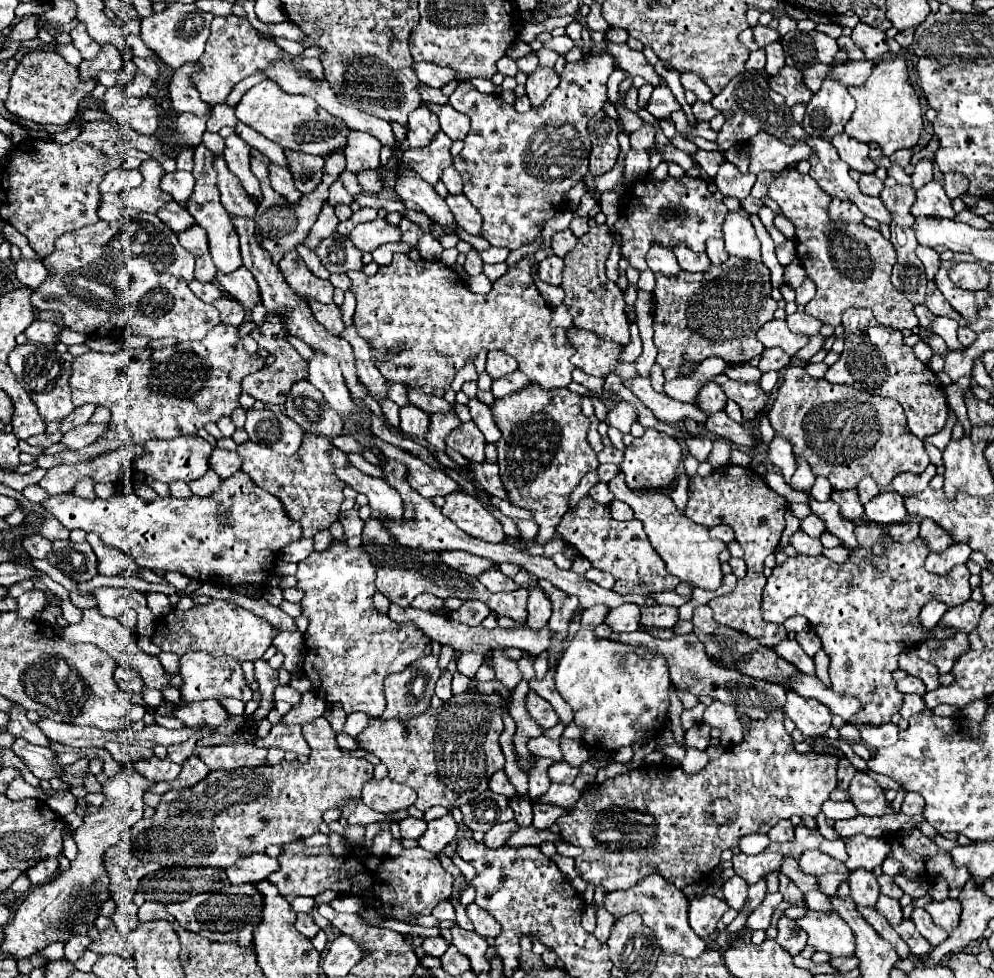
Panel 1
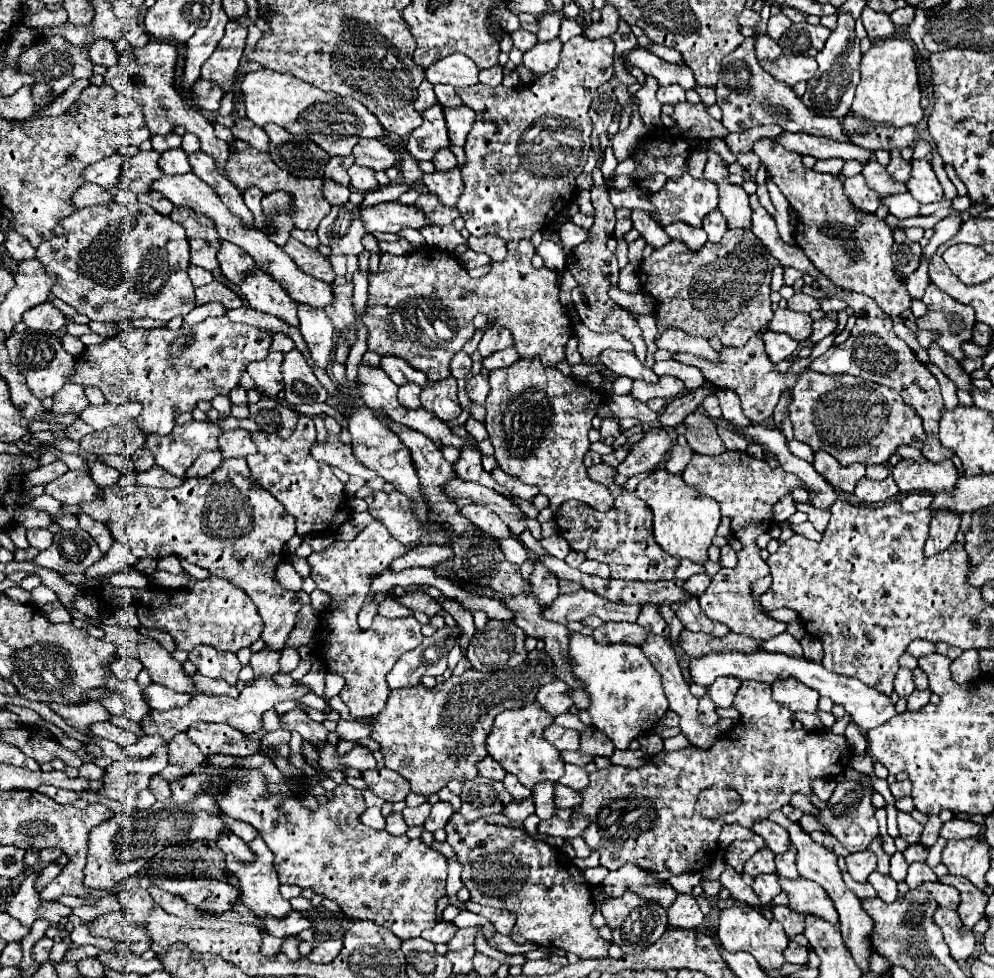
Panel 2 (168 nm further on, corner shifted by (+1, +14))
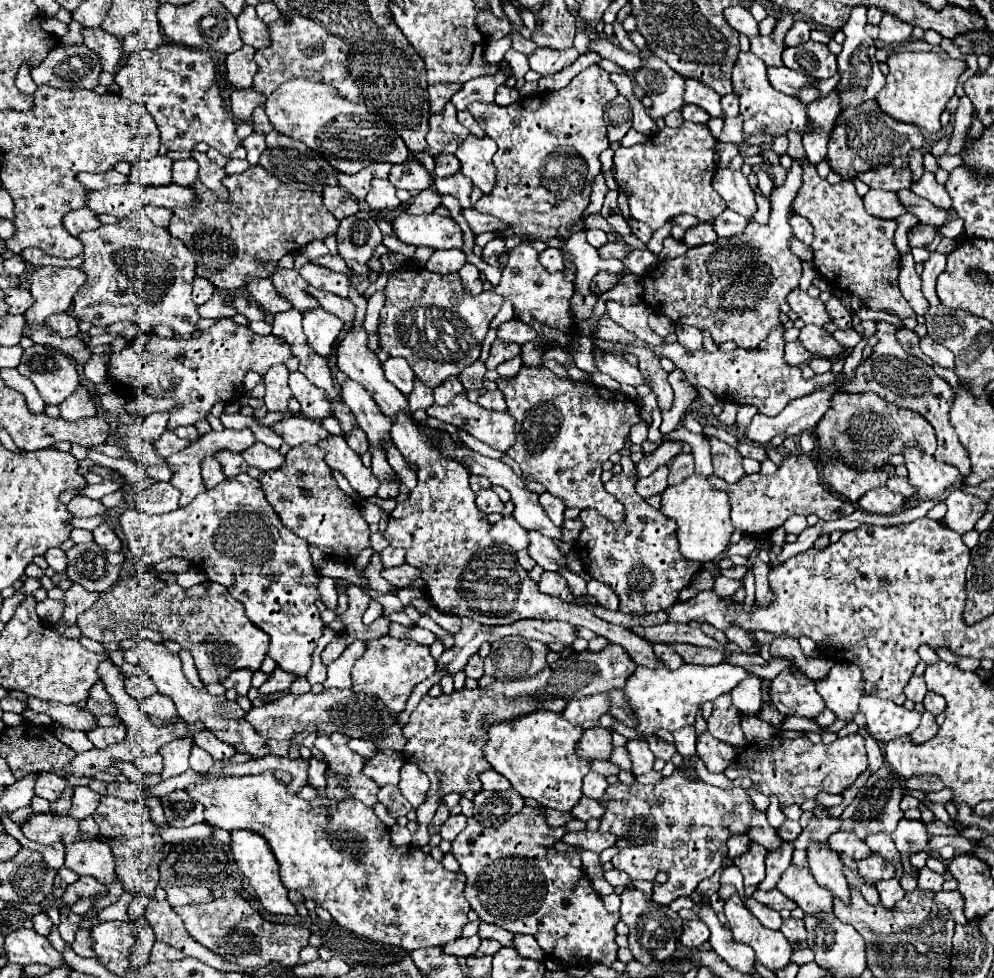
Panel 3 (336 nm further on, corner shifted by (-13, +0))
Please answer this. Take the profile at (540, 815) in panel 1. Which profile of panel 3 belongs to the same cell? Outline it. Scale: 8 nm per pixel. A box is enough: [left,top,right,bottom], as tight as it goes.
[572,796,604,822]

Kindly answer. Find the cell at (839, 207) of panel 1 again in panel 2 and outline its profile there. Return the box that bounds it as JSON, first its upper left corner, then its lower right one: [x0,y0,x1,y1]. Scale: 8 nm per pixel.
[844,174,880,212]

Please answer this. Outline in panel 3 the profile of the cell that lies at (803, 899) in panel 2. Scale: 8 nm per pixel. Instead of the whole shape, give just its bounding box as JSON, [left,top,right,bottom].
[778,866,832,914]

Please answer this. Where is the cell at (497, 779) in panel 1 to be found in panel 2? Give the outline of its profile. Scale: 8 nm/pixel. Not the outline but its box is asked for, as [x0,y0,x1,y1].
[476,756,506,780]

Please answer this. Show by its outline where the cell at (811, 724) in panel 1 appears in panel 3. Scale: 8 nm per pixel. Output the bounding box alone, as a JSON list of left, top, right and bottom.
[770,672,826,718]

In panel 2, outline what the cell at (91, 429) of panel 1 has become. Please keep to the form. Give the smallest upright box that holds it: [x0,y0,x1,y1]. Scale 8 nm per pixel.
[80,404,142,430]

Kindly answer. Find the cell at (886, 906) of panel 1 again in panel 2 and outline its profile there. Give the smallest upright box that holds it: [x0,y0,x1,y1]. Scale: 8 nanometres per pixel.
[868,872,898,902]

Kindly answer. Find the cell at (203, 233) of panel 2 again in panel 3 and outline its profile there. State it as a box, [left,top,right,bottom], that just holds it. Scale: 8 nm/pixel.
[168,164,340,290]

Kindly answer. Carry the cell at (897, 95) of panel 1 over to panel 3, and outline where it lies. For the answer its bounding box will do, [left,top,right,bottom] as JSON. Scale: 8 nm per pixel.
[876,52,966,132]

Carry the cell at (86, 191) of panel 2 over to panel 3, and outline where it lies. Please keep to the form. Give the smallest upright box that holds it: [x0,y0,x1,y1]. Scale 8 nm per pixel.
[64,208,102,234]

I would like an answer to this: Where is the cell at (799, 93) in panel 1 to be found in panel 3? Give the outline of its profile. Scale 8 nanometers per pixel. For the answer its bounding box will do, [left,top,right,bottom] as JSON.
[750,14,794,66]

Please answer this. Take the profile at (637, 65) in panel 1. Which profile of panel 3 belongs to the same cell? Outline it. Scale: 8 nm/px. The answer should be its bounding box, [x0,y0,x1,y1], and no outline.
[684,78,722,118]

